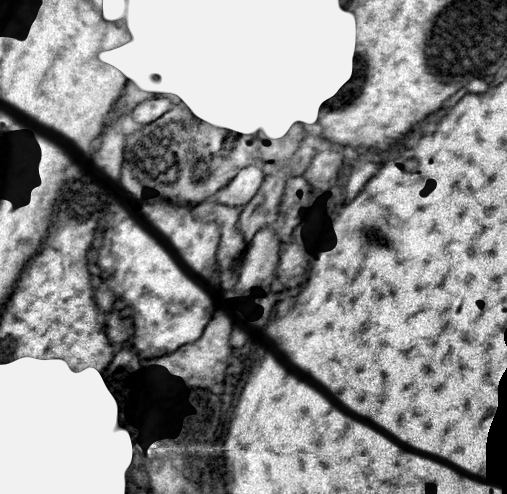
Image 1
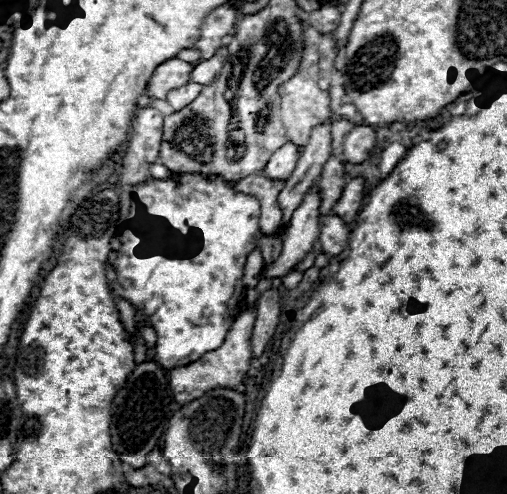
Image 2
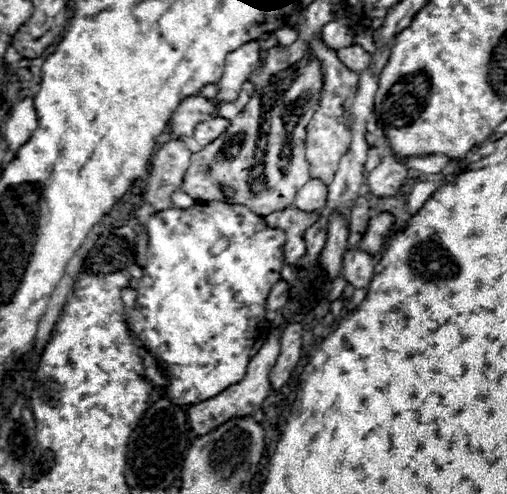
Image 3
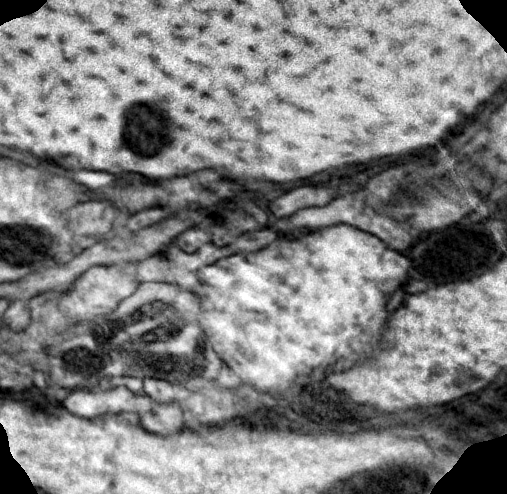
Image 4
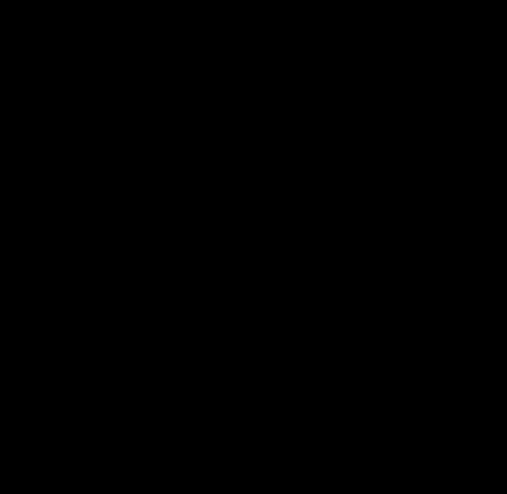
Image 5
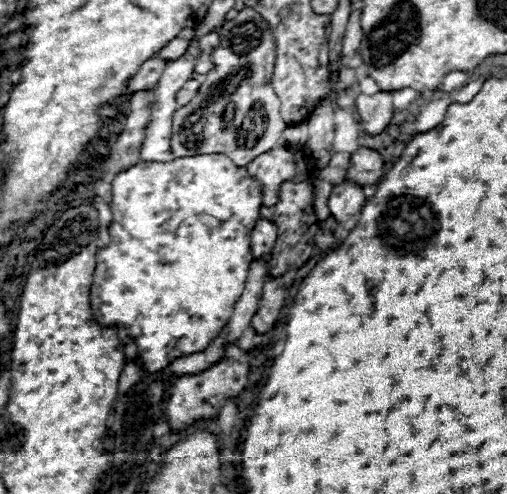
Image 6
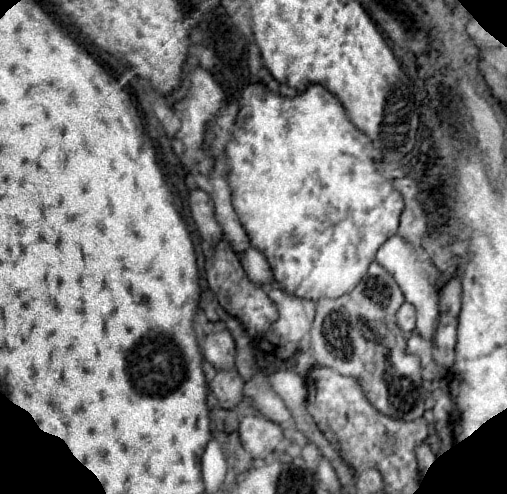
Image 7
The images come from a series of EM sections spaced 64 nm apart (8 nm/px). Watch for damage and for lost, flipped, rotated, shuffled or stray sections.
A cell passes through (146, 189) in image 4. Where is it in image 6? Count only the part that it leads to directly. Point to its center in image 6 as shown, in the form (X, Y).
(366, 167)

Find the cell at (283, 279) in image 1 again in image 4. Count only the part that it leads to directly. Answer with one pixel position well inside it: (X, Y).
(183, 191)

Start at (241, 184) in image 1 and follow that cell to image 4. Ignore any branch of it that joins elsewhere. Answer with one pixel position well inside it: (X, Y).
(155, 267)

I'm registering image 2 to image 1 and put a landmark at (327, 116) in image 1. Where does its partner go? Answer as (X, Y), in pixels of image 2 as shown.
(356, 100)

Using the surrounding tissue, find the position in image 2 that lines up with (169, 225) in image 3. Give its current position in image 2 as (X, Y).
(145, 189)

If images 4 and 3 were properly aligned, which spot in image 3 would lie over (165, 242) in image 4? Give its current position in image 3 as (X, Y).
(329, 216)

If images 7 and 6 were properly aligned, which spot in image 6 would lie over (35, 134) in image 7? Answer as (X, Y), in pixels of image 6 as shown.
(338, 478)

